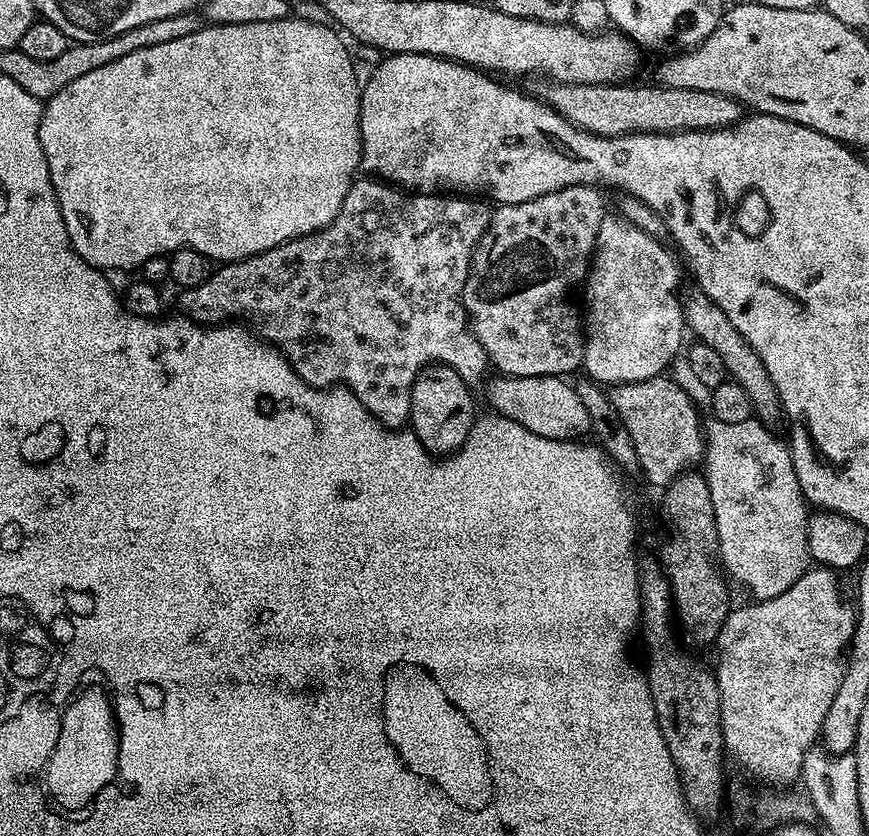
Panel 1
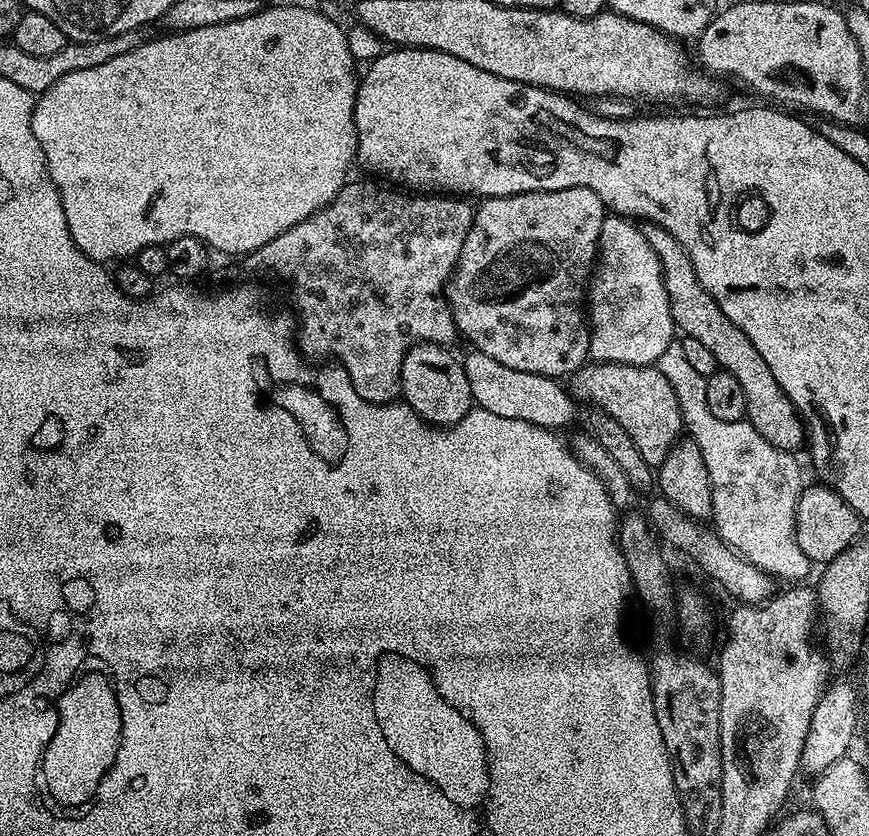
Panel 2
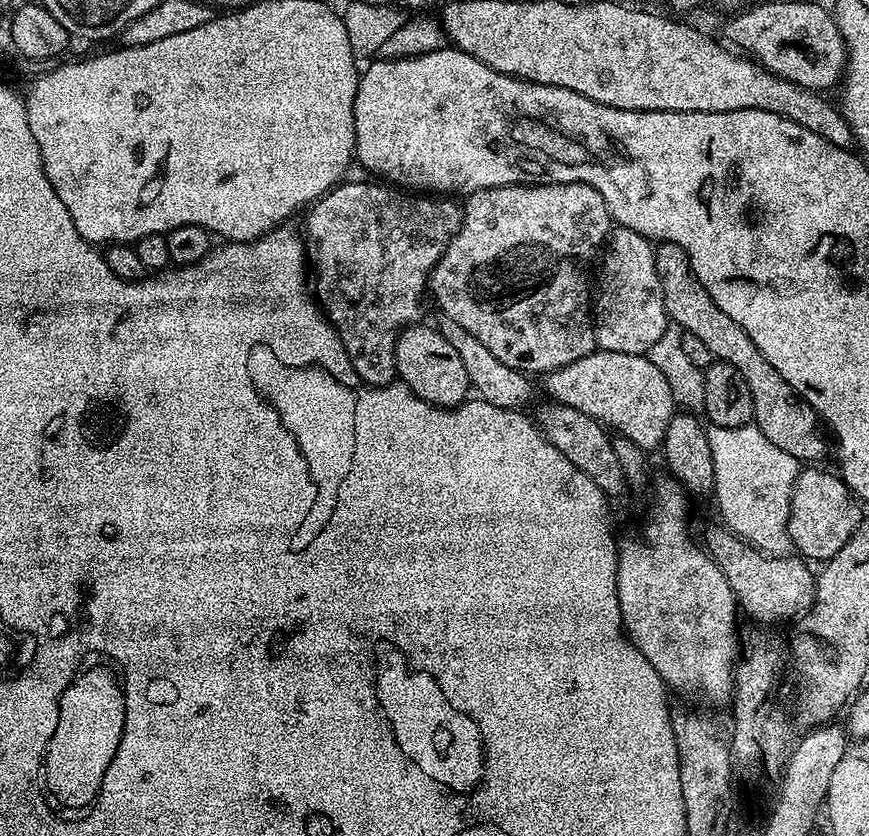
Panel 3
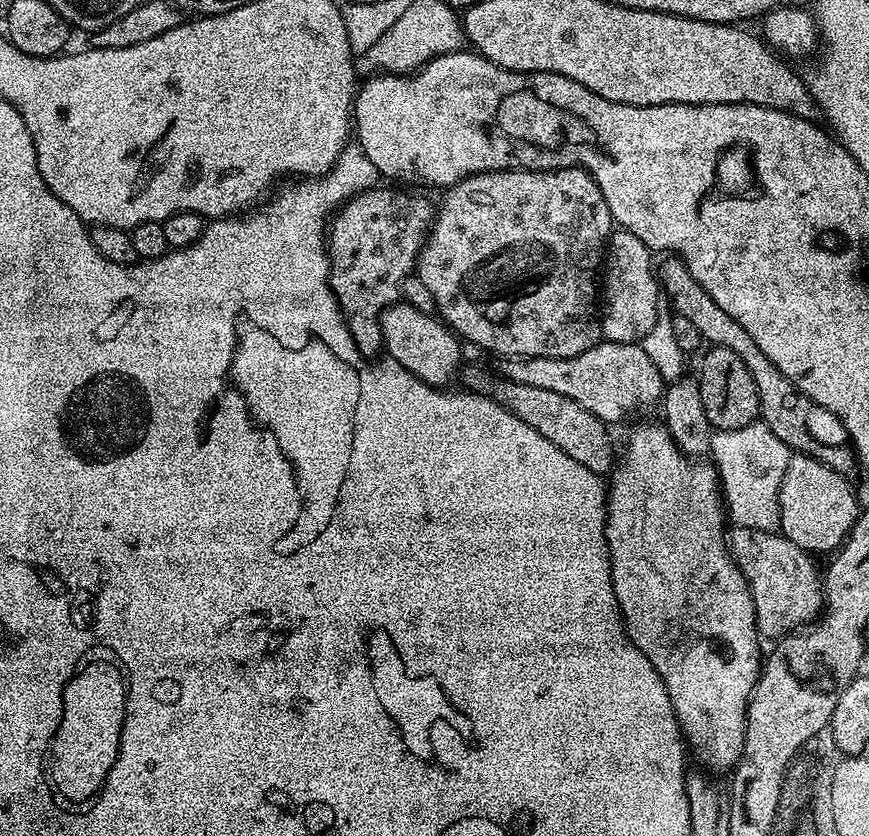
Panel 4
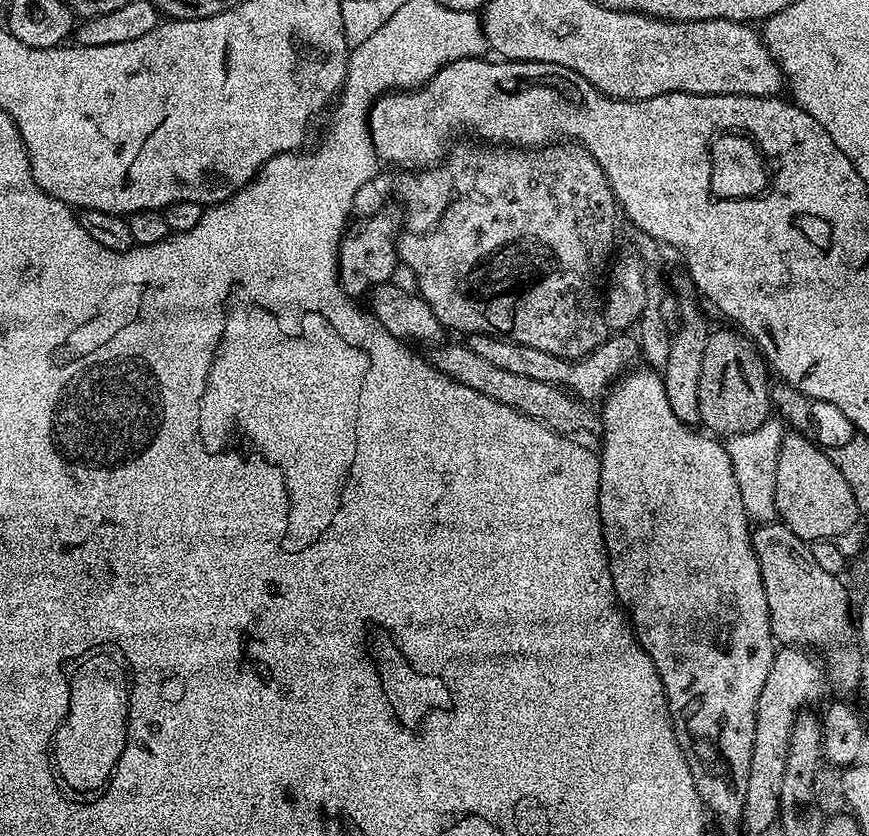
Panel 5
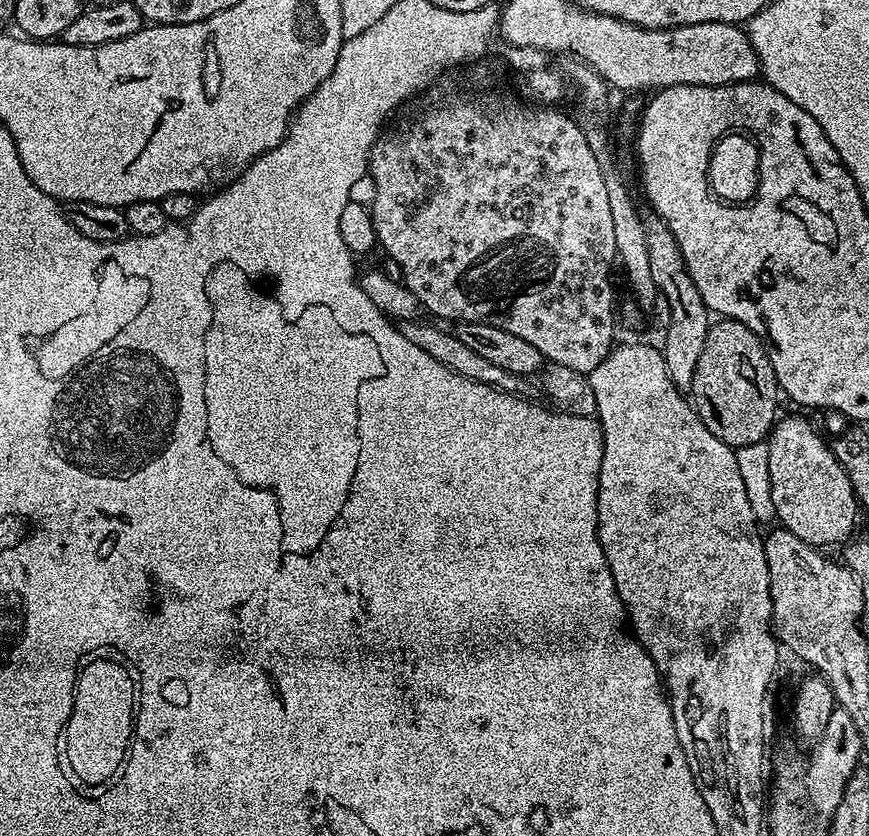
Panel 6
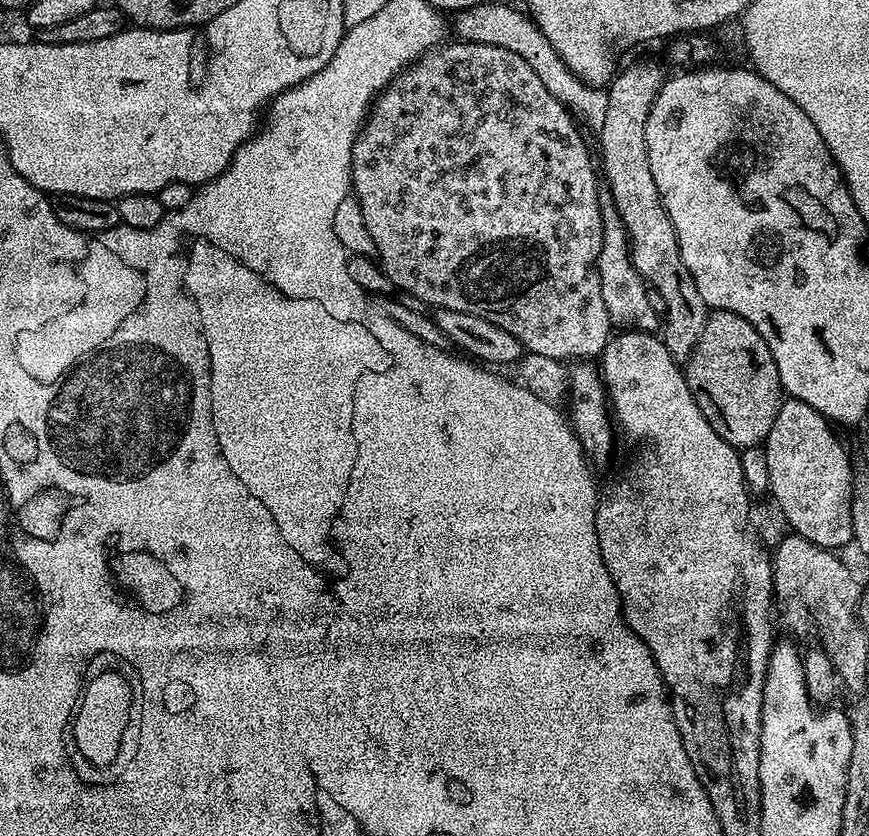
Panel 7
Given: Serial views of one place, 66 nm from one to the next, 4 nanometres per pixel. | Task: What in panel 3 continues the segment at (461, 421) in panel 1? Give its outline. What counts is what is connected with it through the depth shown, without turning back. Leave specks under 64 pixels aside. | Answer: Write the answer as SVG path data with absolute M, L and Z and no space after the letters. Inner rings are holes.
M420 322L409 325L400 333L395 346L395 364L401 383L436 407L454 408L469 395L470 380L457 351L433 325L426 326Z

